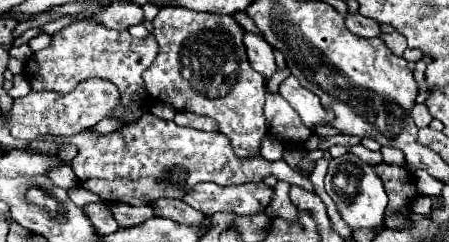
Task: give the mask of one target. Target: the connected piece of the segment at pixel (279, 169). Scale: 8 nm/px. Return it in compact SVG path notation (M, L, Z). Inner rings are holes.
M143 113L137 121L127 123L107 135L101 135L95 129L87 129L75 137L45 135L38 139L53 139L57 145L75 145L79 153L71 167L79 179L79 185L95 193L105 203L147 205L163 197L181 199L195 185L205 181L213 181L217 185L239 185L263 181L267 175L313 191L311 181L295 173L283 159L267 161L261 155L239 159L231 141L223 133L179 127L175 121L163 121L151 113Z

